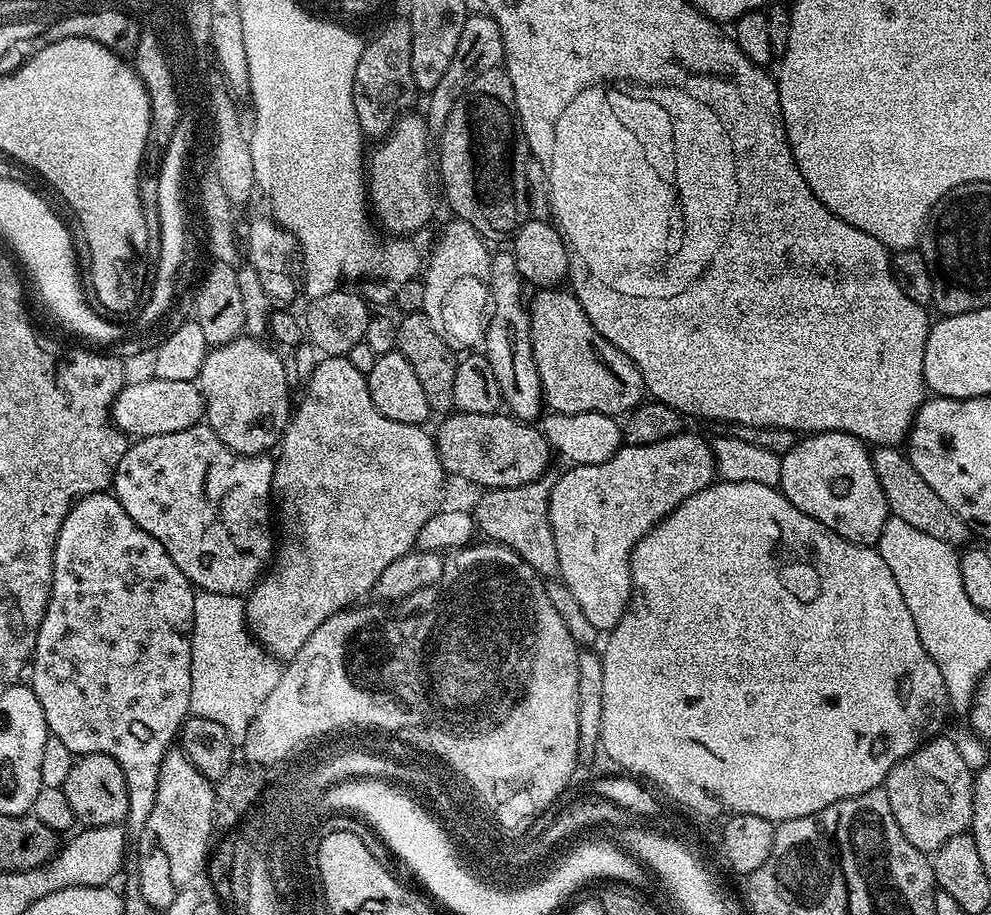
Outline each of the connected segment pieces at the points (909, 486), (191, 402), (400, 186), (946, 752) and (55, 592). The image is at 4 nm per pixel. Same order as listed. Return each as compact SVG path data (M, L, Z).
M877 445L871 453L874 470L882 486L882 494L886 494L891 515L902 518L902 522L922 530L922 534L931 534L941 542L946 542L951 548L959 549L971 541L968 539L973 539L974 533L968 523L958 514L954 514L954 510L950 510L950 506L946 506L946 502L942 502L938 494L934 494L932 487L927 485L925 478L914 469L907 455L899 447Z
M149 378L140 380L137 384L128 382L116 395L110 415L116 427L132 438L174 434L178 430L186 430L201 423L204 416L204 396L196 380L170 382Z
M412 115L401 116L396 122L396 127L377 143L380 145L373 152L371 149L366 160L366 183L371 215L381 229L384 227L386 231L392 232L388 234L396 238L411 237L411 232L426 227L436 212L436 196L438 200L437 189L436 192L432 189L432 180L434 184L434 148L433 145L432 148L428 145L428 139L430 139L428 121L423 115Z
M944 734L927 739L912 754L896 763L890 774L883 782L883 789L887 794L887 801L894 813L899 830L906 840L918 851L934 854L949 841L950 838L963 835L970 827L973 818L973 769L966 765L959 754L953 737L946 738Z
M107 491L91 492L73 504L68 516L62 522L62 530L56 539L54 562L52 563L52 593L46 606L46 614L40 623L36 651L30 661L30 686L42 702L42 714L46 714L48 731L51 735L62 738L62 743L77 757L86 754L106 754L122 766L122 774L126 778L126 790L130 798L128 818L129 829L143 829L144 823L150 818L150 810L154 810L154 798L158 798L158 774L162 770L164 756L173 747L180 726L190 715L190 662L192 661L192 623L194 622L194 585L188 581L186 574L174 566L174 558L166 554L162 542L158 538L150 538L146 530L142 530L122 510L115 495Z

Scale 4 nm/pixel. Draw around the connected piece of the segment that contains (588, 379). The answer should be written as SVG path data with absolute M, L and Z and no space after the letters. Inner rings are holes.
M545 288L535 293L536 297L531 297L530 307L528 308L528 317L532 323L532 345L534 346L534 362L538 366L538 378L540 385L544 391L545 405L553 413L562 415L586 414L587 412L597 412L598 414L610 415L615 418L623 417L641 404L645 399L646 389L644 387L644 379L638 370L638 366L626 354L622 354L622 350L618 350L618 346L614 346L610 342L606 342L606 338L602 338L602 334L598 334L598 330L594 330L594 322L590 322L590 318L586 318L586 310L578 302L575 294L568 290L560 288Z

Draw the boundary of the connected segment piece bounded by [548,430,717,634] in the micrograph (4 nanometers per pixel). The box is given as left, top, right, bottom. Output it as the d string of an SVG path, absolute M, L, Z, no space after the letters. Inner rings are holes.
M691 430L679 432L674 438L666 438L666 442L654 442L654 446L623 446L618 449L608 462L602 462L601 465L575 465L569 467L569 472L559 473L556 476L556 485L552 488L550 494L550 506L548 507L548 517L550 526L554 530L554 546L558 546L558 562L560 563L559 579L564 580L568 587L568 592L572 595L574 603L580 607L580 612L584 615L584 620L592 628L597 628L601 634L607 634L618 626L618 622L623 618L624 612L628 609L628 604L632 600L632 551L636 543L643 536L666 519L671 512L686 498L698 494L698 490L709 488L717 479L716 463L712 453L712 445L707 439L703 440L700 436L695 436Z

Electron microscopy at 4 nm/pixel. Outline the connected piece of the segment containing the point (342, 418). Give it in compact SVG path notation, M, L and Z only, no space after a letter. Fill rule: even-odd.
M324 356L321 364L312 372L312 377L308 380L308 389L304 392L304 397L300 400L300 405L295 405L288 421L288 429L284 432L284 439L278 445L278 453L274 463L274 478L272 479L272 491L275 503L278 505L278 528L284 531L284 537L279 537L278 547L274 552L274 559L270 567L265 571L262 579L247 593L244 613L248 619L248 631L255 639L259 640L273 656L277 658L290 658L330 618L335 612L342 612L345 608L353 607L357 602L363 601L367 592L371 593L375 589L378 578L390 562L402 558L407 552L413 551L417 547L419 531L430 518L434 517L442 505L445 503L446 495L446 473L440 455L436 449L435 439L431 435L427 436L425 430L419 424L407 424L406 422L394 422L386 418L374 406L374 398L370 398L370 386L365 373L349 362L347 356Z

